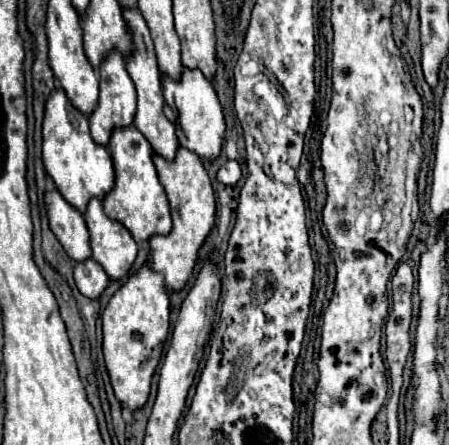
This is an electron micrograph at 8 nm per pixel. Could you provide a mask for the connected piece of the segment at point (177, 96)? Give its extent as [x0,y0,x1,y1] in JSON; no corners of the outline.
[163,71,225,161]

